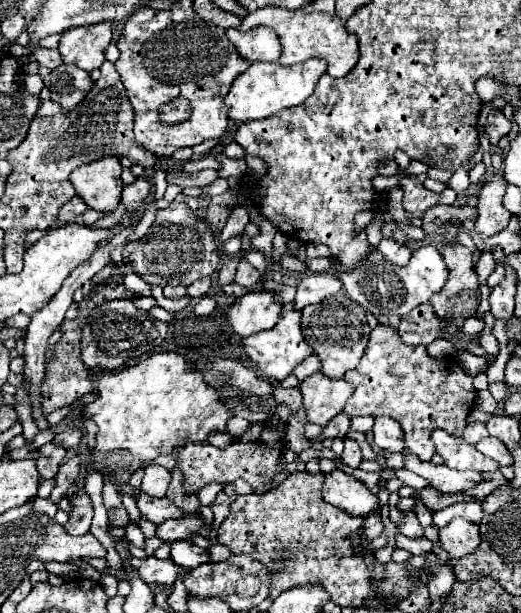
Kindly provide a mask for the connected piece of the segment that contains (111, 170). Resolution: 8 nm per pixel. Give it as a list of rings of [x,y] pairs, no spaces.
[[[103,156],[79,166],[69,174],[69,182],[89,208],[111,214],[121,200],[121,164],[117,156]]]

